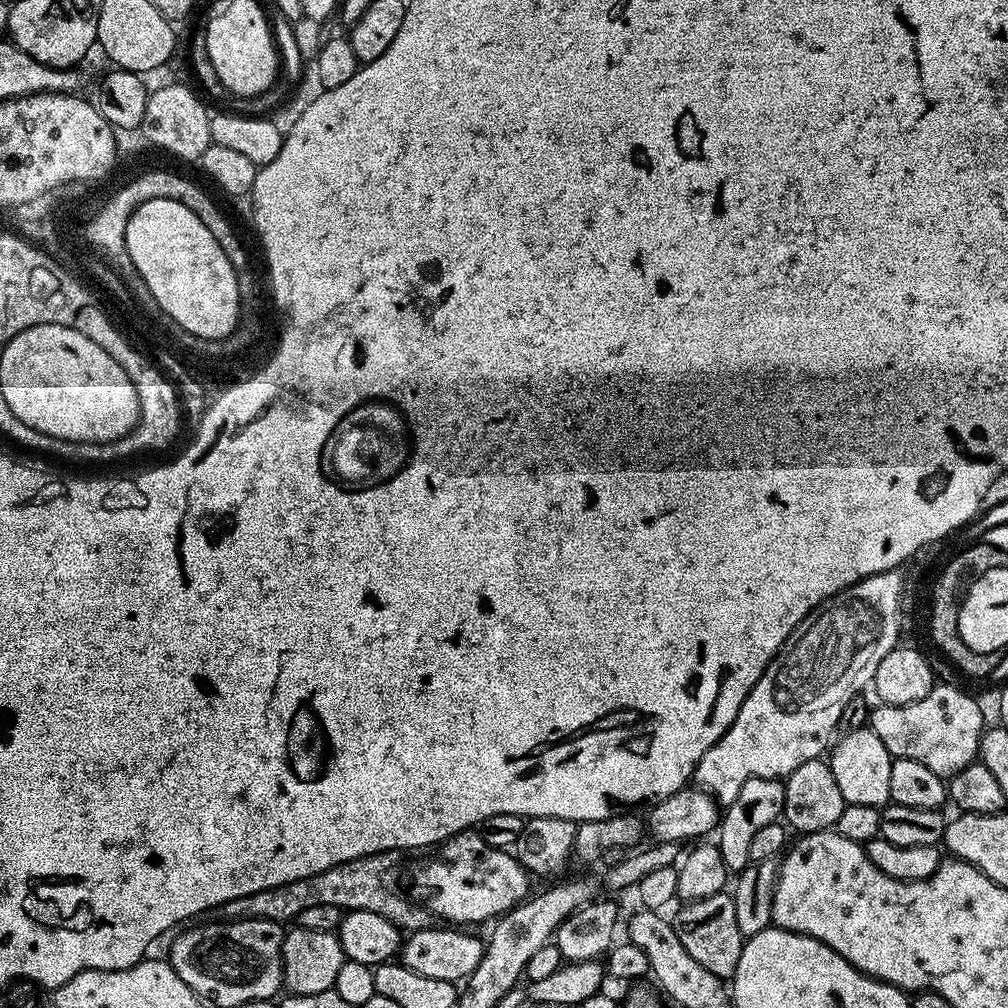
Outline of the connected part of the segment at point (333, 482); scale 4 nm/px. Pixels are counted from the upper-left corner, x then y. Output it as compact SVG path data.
M392 396L357 398L348 412L340 412L340 417L333 428L328 428L326 454L320 458L322 479L328 488L336 488L344 496L360 496L360 491L392 484L408 472L408 464L416 456L416 428L397 400Z

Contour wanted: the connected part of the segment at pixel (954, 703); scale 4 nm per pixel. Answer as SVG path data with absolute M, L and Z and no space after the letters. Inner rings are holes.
M937 683L922 702L906 706L877 703L870 712L870 727L895 759L922 762L926 770L951 778L979 757L986 721L974 697L959 692L952 684Z

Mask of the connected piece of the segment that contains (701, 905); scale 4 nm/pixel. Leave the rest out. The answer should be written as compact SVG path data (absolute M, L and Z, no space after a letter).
M727 891L710 894L710 898L687 901L676 912L676 920L671 926L678 934L678 942L686 946L686 954L694 958L694 962L702 962L710 974L722 981L727 981L736 973L738 958L742 958L745 937L738 930L738 918L734 914L734 902Z

